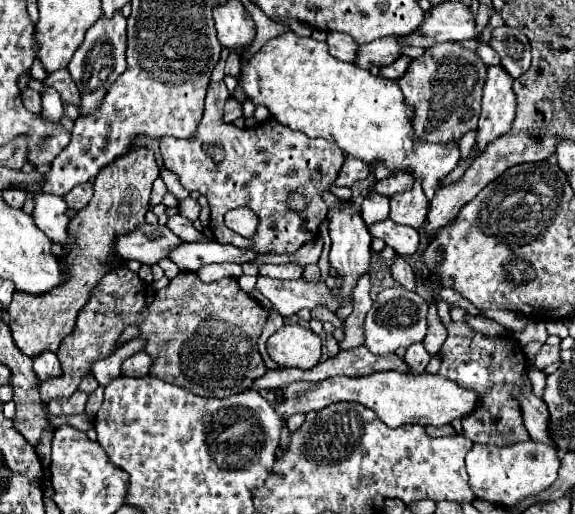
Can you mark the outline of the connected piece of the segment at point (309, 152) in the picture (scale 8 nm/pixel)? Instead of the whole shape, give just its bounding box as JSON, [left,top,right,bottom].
[160,81,344,255]

